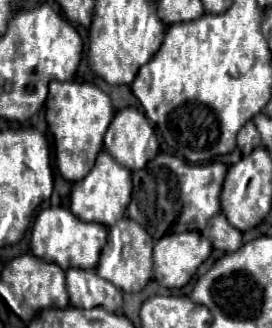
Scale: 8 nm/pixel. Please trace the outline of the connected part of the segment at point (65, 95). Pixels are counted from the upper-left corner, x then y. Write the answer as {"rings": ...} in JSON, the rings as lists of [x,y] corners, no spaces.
{"rings":[[[74,80],[52,81],[46,99],[46,121],[54,135],[56,165],[66,181],[80,181],[92,169],[96,155],[102,151],[104,133],[114,117],[110,97],[93,83]]]}

